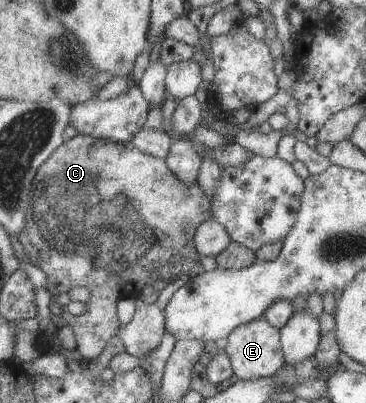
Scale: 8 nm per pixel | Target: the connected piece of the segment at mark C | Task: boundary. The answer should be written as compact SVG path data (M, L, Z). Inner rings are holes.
M75 135L67 142L60 143L52 154L38 167L34 178L32 178L32 184L30 189L30 198L28 201L28 209L25 214L26 224L25 228L17 234L17 240L23 246L24 253L29 258L29 262L40 268L46 275L47 285L46 289L51 295L59 295L66 293L69 289L75 286L84 286L90 292L90 297L86 302L87 309L84 314L76 316L74 324L67 324L73 332L77 350L82 356L82 359L90 361L96 356L100 356L100 352L104 350L106 342L116 336L118 327L121 325L118 323L116 317L115 304L121 298L138 296L140 289L146 285L163 285L168 284L172 280L186 280L203 270L197 261L197 252L193 243L193 236L195 228L206 219L212 218L209 198L202 192L202 189L194 183L192 186L186 186L181 183L174 174L168 170L164 159L146 154L136 147L132 146L131 142L125 143L113 143L110 141L103 141L100 139L92 138L86 135Z

